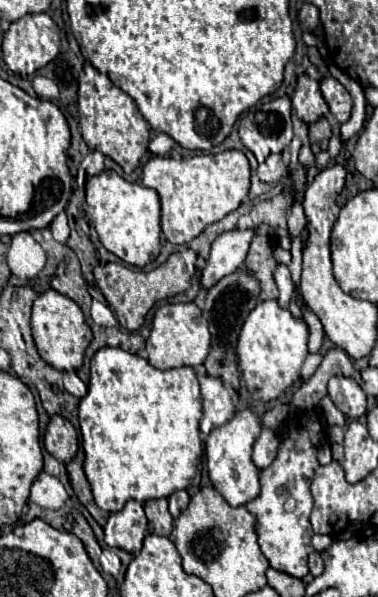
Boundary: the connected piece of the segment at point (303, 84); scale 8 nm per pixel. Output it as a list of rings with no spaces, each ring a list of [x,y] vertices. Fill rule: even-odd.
[[[302,74],[298,78],[298,88],[292,98],[292,106],[296,110],[296,116],[304,124],[314,124],[318,118],[328,116],[328,104],[322,98],[322,92],[318,88],[318,82],[310,76]]]

